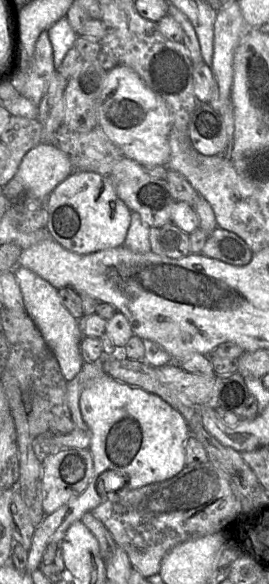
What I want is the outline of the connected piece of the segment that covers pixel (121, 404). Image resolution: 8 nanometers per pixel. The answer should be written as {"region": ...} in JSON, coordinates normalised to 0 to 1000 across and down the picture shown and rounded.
{"region":[[[375,615],[349,622],[312,620],[297,637],[249,659],[249,693],[283,735],[338,743],[331,771],[349,788],[349,813],[316,841],[327,844],[346,834],[398,854],[390,848],[409,844],[480,841],[658,813],[691,798],[688,759],[710,747],[699,723],[587,676],[413,647],[372,625]]]}

